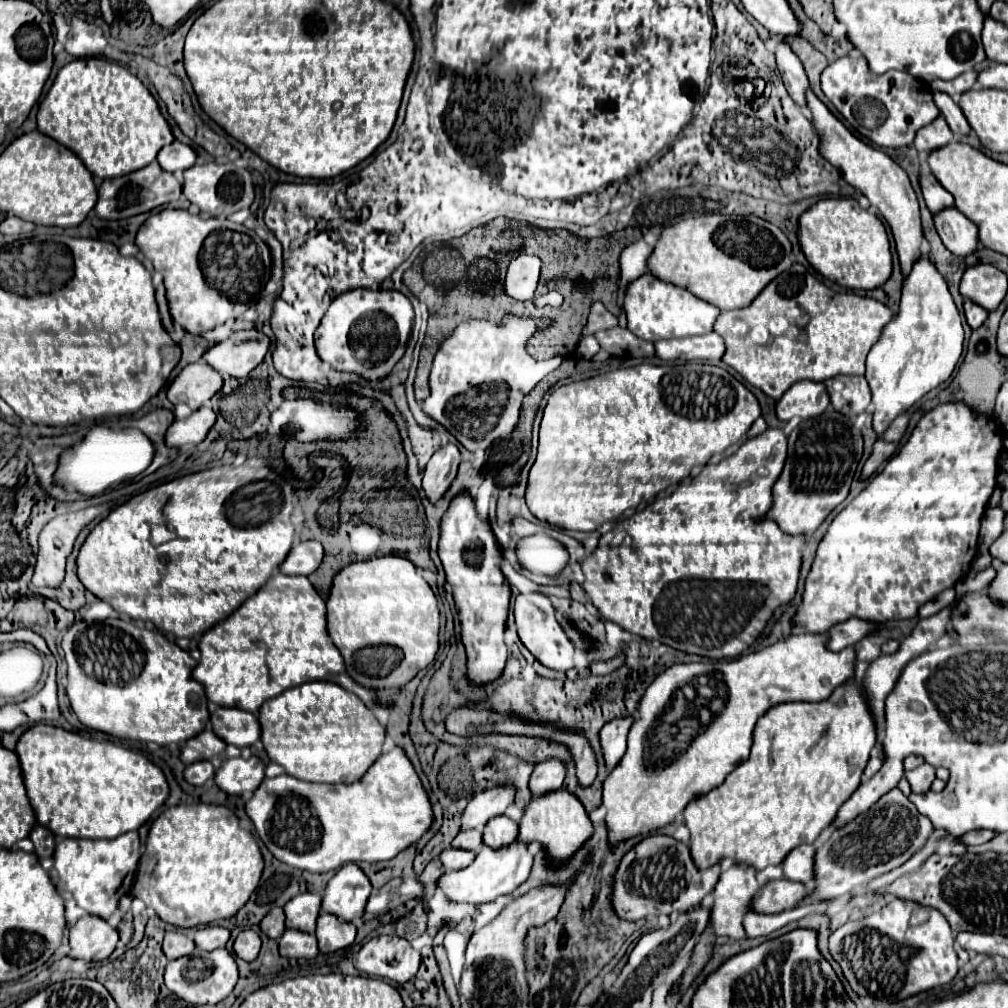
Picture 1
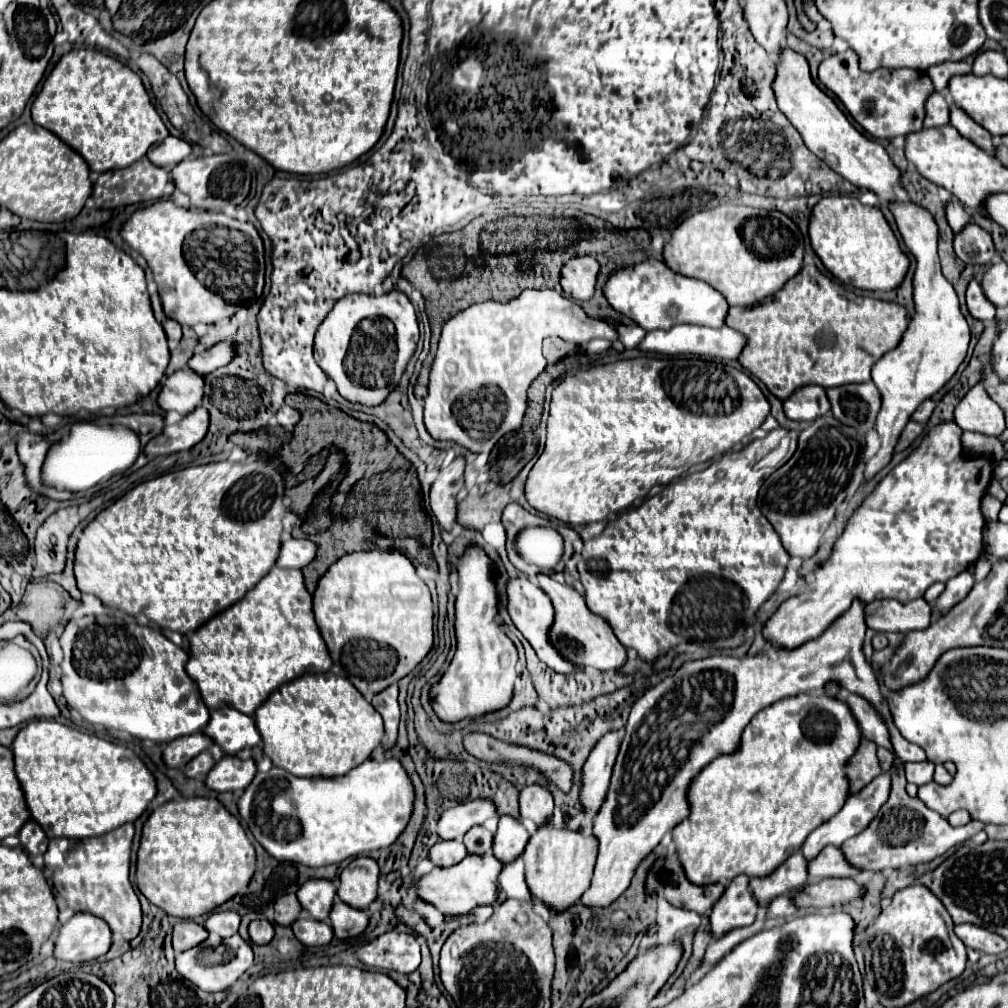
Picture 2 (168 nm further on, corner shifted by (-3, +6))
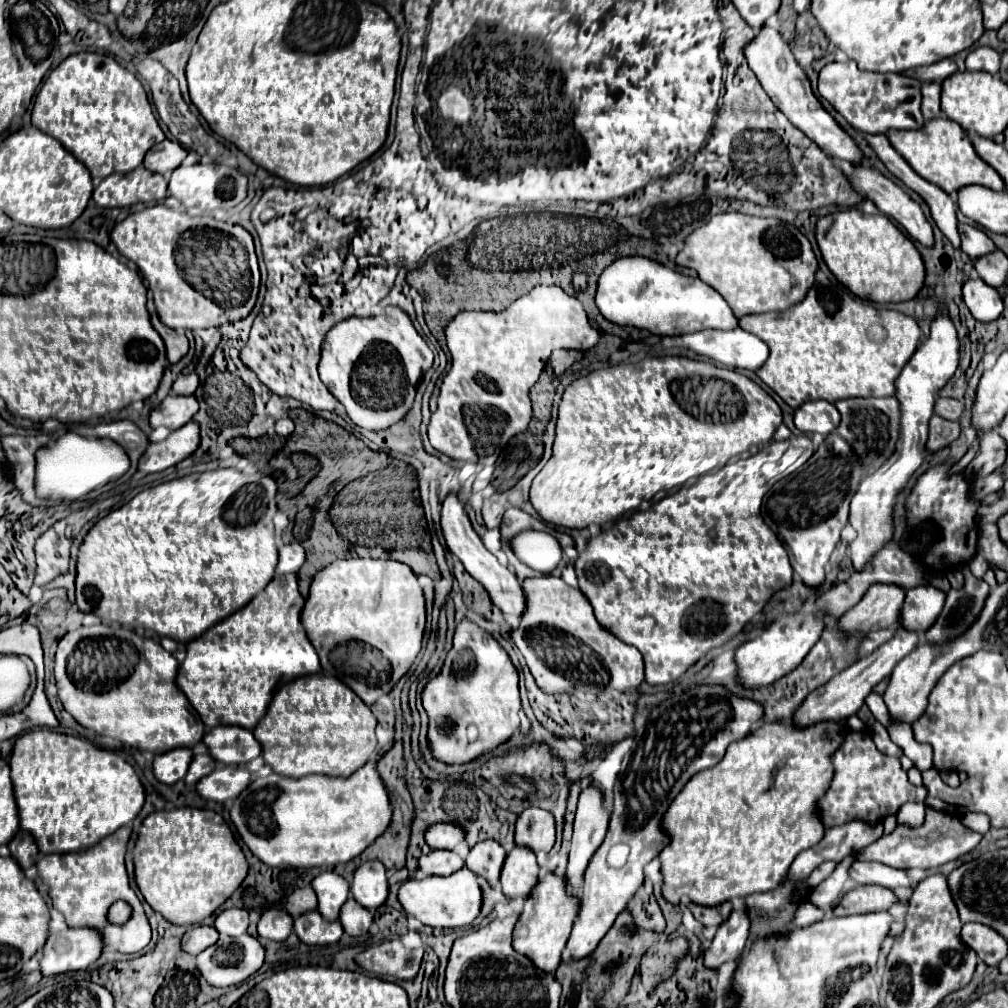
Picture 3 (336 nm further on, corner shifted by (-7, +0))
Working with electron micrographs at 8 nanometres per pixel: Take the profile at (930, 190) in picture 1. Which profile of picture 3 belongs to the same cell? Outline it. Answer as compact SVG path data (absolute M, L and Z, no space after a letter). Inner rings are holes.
M959 222L959 230L961 230L961 250L967 256L979 258L979 256L985 256L995 250L995 244L983 230L979 230L971 224L963 224L963 222Z

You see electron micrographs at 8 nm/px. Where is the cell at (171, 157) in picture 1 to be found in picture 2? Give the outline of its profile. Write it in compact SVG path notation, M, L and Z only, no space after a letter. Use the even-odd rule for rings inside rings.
M167 136L159 146L155 144L153 148L149 148L147 158L163 168L173 168L177 166L181 160L187 158L187 154L191 152L189 142L185 142L183 138L175 138L175 136Z

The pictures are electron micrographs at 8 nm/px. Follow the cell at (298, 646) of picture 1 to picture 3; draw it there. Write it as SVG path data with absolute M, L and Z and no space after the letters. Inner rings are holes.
M277 574L267 588L257 594L245 608L237 610L217 626L209 628L205 634L189 642L187 658L179 666L177 686L185 692L193 708L199 712L203 724L213 728L217 724L235 724L245 728L255 728L257 722L265 716L265 710L271 702L271 696L293 678L301 678L305 674L319 674L321 664L313 644L307 638L307 632L301 624L301 610L305 606L303 596L299 594L297 576L295 574Z

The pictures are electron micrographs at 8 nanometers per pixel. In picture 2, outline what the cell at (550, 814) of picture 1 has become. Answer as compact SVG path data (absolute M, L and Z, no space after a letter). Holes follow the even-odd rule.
M567 818L561 828L555 828L553 822L543 824L529 840L523 860L525 860L525 882L533 898L541 900L553 912L565 912L579 902L583 892L591 884L593 876L593 860L597 850L597 840L591 836L583 836L581 832L565 830Z

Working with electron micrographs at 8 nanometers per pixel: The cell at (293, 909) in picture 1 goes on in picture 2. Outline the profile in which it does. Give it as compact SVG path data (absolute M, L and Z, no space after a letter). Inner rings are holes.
M313 878L301 884L297 890L297 898L301 900L303 910L307 910L315 920L329 920L329 910L335 902L337 888L331 880Z

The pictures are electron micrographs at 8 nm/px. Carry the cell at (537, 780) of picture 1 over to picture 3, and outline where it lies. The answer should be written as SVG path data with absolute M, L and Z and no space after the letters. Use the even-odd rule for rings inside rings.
M529 806L521 812L515 826L515 844L529 846L533 852L549 852L555 844L555 818L543 808Z

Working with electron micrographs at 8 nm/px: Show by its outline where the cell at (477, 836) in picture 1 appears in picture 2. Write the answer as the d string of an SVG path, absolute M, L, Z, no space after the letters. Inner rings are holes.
M475 826L475 828L471 828L469 834L465 834L463 842L465 842L465 848L469 854L477 854L477 856L489 854L491 846L493 846L493 832L489 832L483 826Z

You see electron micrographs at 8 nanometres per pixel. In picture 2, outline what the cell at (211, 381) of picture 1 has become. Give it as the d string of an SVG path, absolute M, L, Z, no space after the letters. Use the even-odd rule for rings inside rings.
M183 368L177 370L175 374L171 374L167 378L167 382L163 384L161 392L159 392L159 406L161 410L175 410L181 416L193 412L199 404L201 404L201 396L203 396L203 384L201 384L201 376L197 376L193 370Z

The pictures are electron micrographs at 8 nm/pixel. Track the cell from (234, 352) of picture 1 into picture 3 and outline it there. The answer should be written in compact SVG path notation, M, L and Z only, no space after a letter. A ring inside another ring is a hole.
M187 374L187 376L179 376L173 384L173 392L175 394L193 394L199 386L199 376L197 374Z

